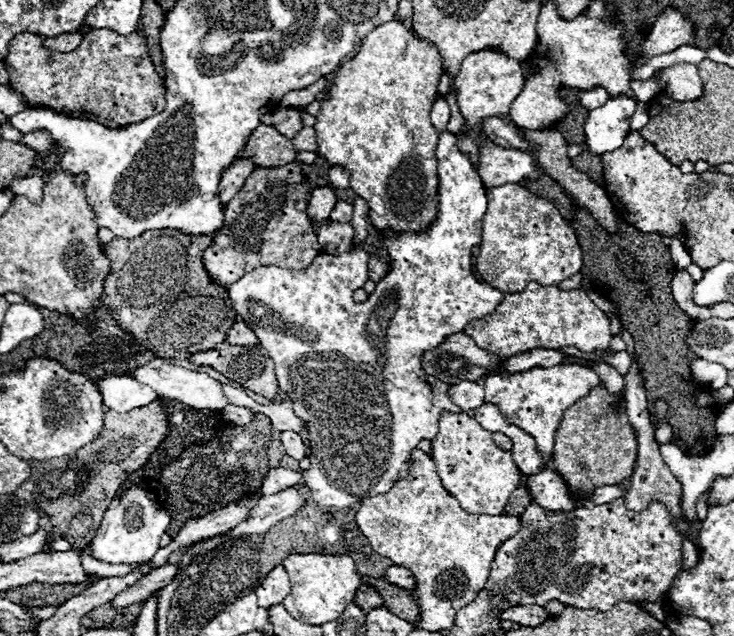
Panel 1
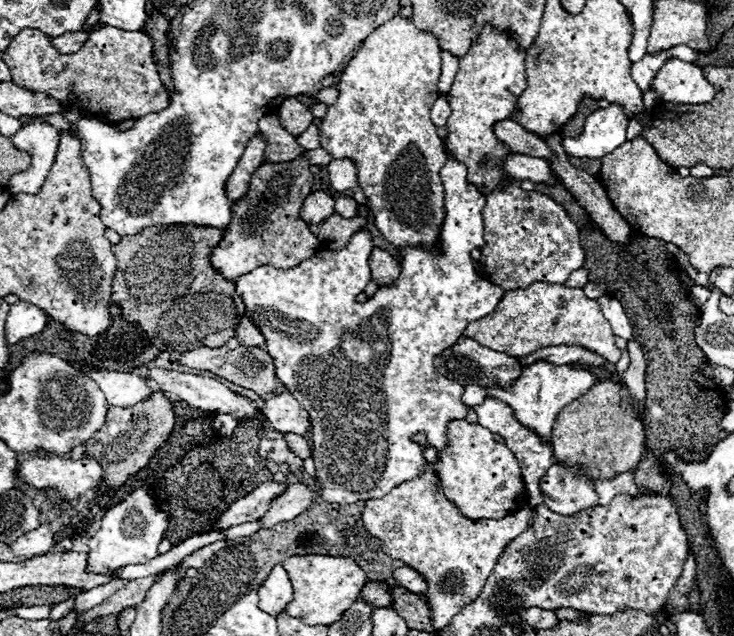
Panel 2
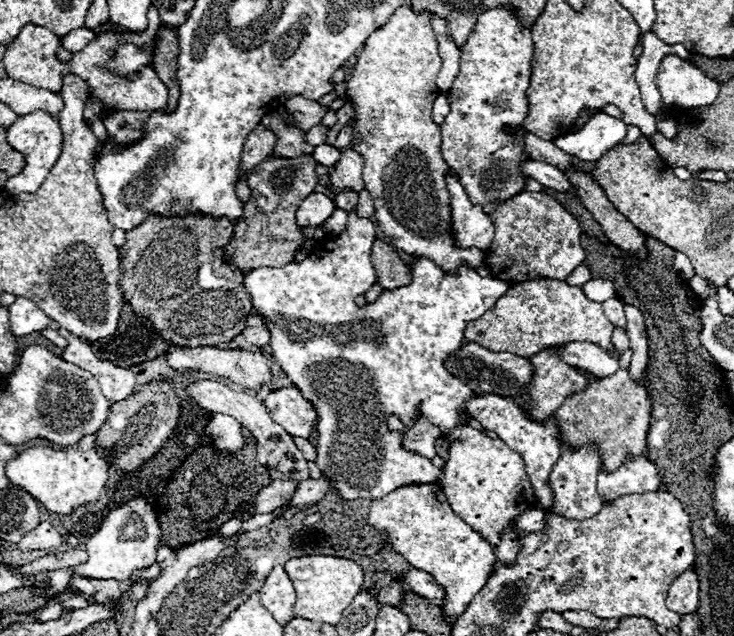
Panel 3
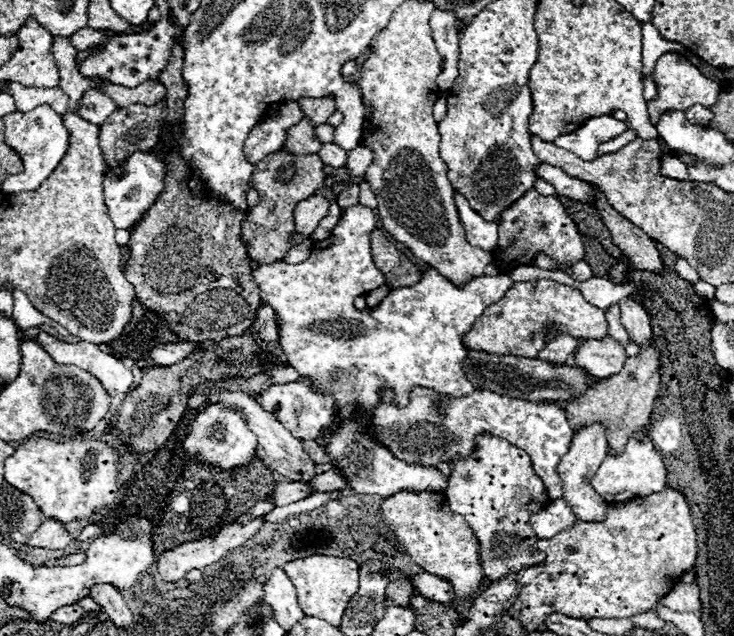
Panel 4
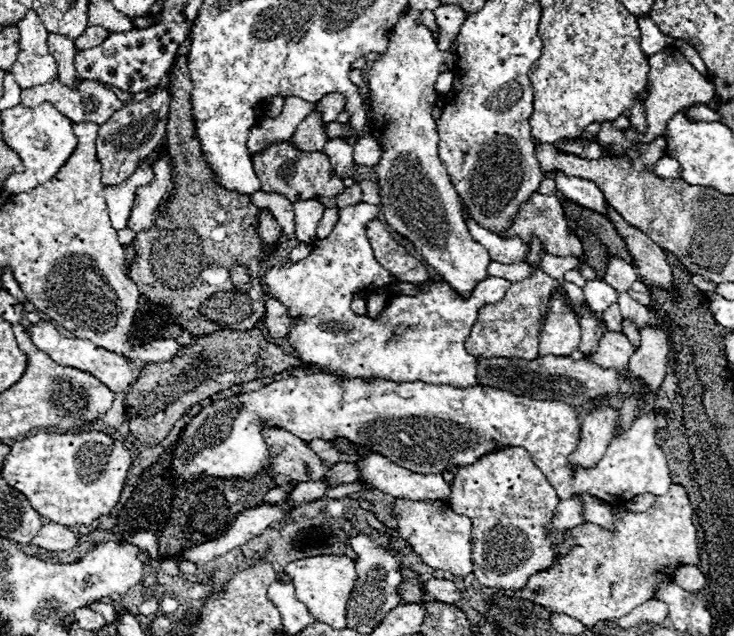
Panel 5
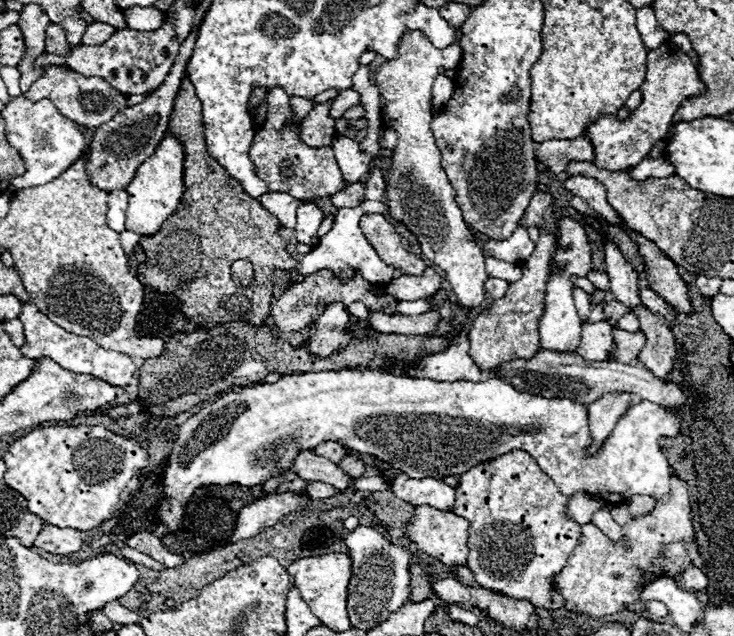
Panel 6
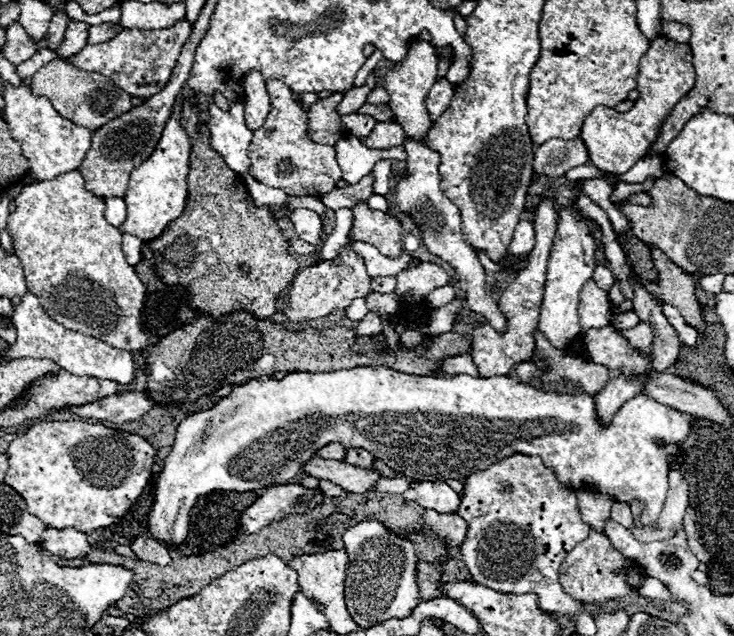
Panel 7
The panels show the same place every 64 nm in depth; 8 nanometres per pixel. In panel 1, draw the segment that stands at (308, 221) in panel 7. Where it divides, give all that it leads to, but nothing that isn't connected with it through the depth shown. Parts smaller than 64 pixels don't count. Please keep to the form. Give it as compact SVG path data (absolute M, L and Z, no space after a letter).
M322 186L322 188L316 188L312 194L310 194L310 200L308 200L308 210L306 214L310 216L312 222L320 222L320 220L326 220L330 216L330 212L334 210L338 198L336 198L336 192L330 188L330 186Z

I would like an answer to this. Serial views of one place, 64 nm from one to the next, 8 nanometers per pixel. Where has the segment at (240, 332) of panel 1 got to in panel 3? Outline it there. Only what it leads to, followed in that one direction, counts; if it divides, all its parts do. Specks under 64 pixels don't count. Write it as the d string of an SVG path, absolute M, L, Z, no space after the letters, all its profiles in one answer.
M250 314L250 316L246 318L246 328L242 330L242 336L244 336L250 344L254 344L256 348L268 346L268 342L270 342L270 332L268 332L262 316L258 316L258 314Z

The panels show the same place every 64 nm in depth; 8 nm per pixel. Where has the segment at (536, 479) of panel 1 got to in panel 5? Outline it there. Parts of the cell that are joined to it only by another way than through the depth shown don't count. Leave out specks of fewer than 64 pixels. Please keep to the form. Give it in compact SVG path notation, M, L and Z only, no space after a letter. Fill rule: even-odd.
M612 408L592 410L590 414L586 414L586 420L582 416L582 420L580 420L582 440L578 442L576 450L568 456L568 462L576 464L580 468L596 466L602 460L602 456L612 440L616 420L618 420L618 416ZM578 492L584 508L584 518L586 522L600 524L604 528L612 528L612 506L606 504L604 500L588 494L588 492Z

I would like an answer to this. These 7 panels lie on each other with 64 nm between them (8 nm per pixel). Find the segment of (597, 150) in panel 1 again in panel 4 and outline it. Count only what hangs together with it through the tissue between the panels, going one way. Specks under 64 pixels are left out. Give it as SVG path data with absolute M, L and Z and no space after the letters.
M612 116L594 117L588 120L582 128L578 128L572 134L558 136L554 140L556 146L574 152L582 160L596 160L598 158L598 146L602 142L614 140L616 136L624 133L628 126L622 120L616 120Z

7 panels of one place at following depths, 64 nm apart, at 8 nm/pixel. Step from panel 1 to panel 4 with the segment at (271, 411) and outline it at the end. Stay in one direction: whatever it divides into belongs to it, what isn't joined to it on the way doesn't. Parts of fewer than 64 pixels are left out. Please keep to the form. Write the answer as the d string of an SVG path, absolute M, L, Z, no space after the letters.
M290 382L290 384L272 384L264 394L258 396L260 404L274 416L284 428L290 430L292 436L302 440L320 438L324 432L330 430L334 418L334 398L324 398L308 388L308 382Z

